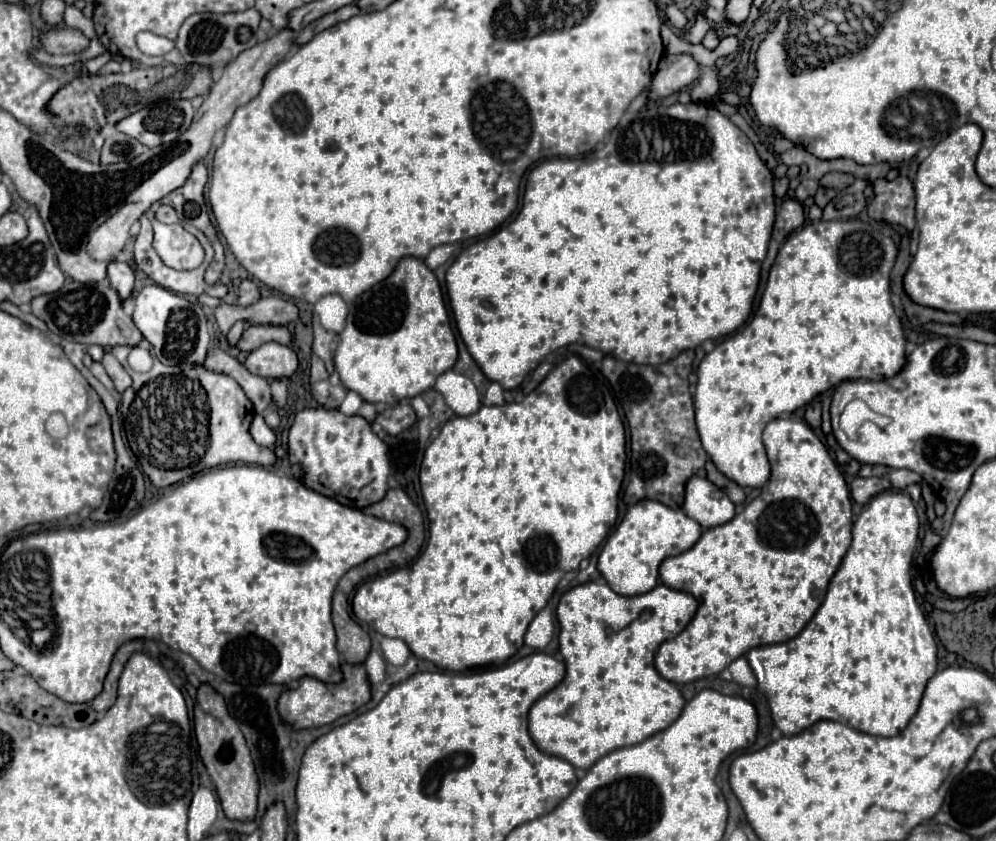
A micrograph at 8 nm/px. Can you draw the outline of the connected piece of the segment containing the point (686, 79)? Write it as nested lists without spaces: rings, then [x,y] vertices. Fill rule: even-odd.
[[[666,53],[650,83],[650,99],[668,97],[676,91],[682,91],[684,87],[698,81],[698,77],[700,77],[700,67],[690,53],[680,53],[680,55]]]

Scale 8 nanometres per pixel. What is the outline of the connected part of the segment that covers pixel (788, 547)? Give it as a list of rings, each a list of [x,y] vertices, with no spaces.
[[[774,419],[766,425],[764,429],[764,447],[766,447],[766,453],[768,453],[768,461],[770,461],[770,467],[772,467],[772,475],[770,475],[770,481],[766,485],[766,489],[760,493],[760,497],[756,497],[742,513],[738,513],[734,519],[730,519],[728,523],[724,525],[718,525],[718,527],[712,527],[712,529],[706,529],[702,533],[702,537],[698,539],[698,543],[676,555],[676,557],[666,557],[666,561],[662,561],[660,565],[660,581],[670,587],[670,589],[678,589],[678,591],[684,591],[684,593],[690,593],[696,601],[698,601],[698,611],[696,615],[692,617],[690,625],[678,633],[676,637],[664,641],[654,657],[654,667],[658,669],[658,673],[672,681],[672,683],[690,683],[690,681],[696,681],[696,679],[702,679],[702,677],[708,677],[712,673],[720,673],[722,669],[726,669],[726,665],[730,665],[730,661],[738,659],[740,655],[744,655],[746,651],[750,651],[752,647],[758,647],[758,645],[768,645],[768,643],[784,643],[784,641],[790,641],[792,637],[796,637],[804,627],[806,623],[814,617],[814,613],[818,611],[818,607],[822,605],[824,597],[826,597],[826,589],[828,589],[828,583],[832,579],[832,575],[836,573],[842,557],[846,555],[848,547],[850,547],[852,541],[852,525],[853,525],[853,511],[850,493],[848,493],[848,484],[846,483],[840,468],[836,462],[832,459],[826,447],[822,445],[822,441],[816,437],[816,433],[810,429],[808,423],[804,421],[794,421],[794,419]]]

